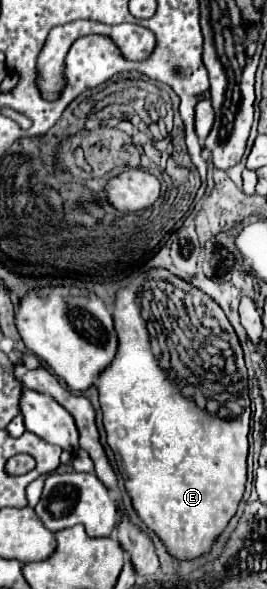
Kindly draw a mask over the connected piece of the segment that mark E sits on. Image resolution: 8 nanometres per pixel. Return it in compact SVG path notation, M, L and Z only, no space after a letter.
M145 278L133 280L115 298L115 330L119 336L119 350L111 366L99 376L99 402L103 410L103 426L107 432L107 442L115 454L115 460L121 462L127 480L125 488L131 498L131 504L147 526L153 530L159 540L165 544L167 552L177 560L193 560L211 552L215 540L227 528L229 520L237 514L237 508L243 500L245 482L247 482L247 457L249 451L249 412L247 404L243 412L233 420L223 420L211 416L187 400L179 388L167 378L163 368L159 368L147 332L143 316L139 312L137 292Z

